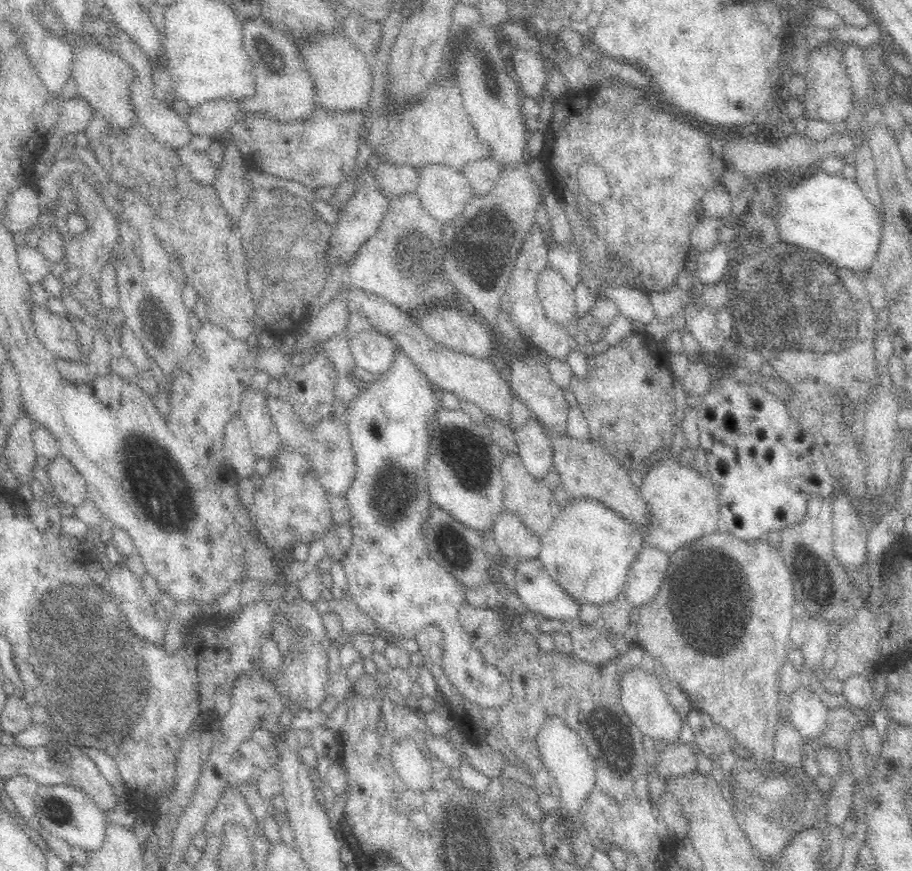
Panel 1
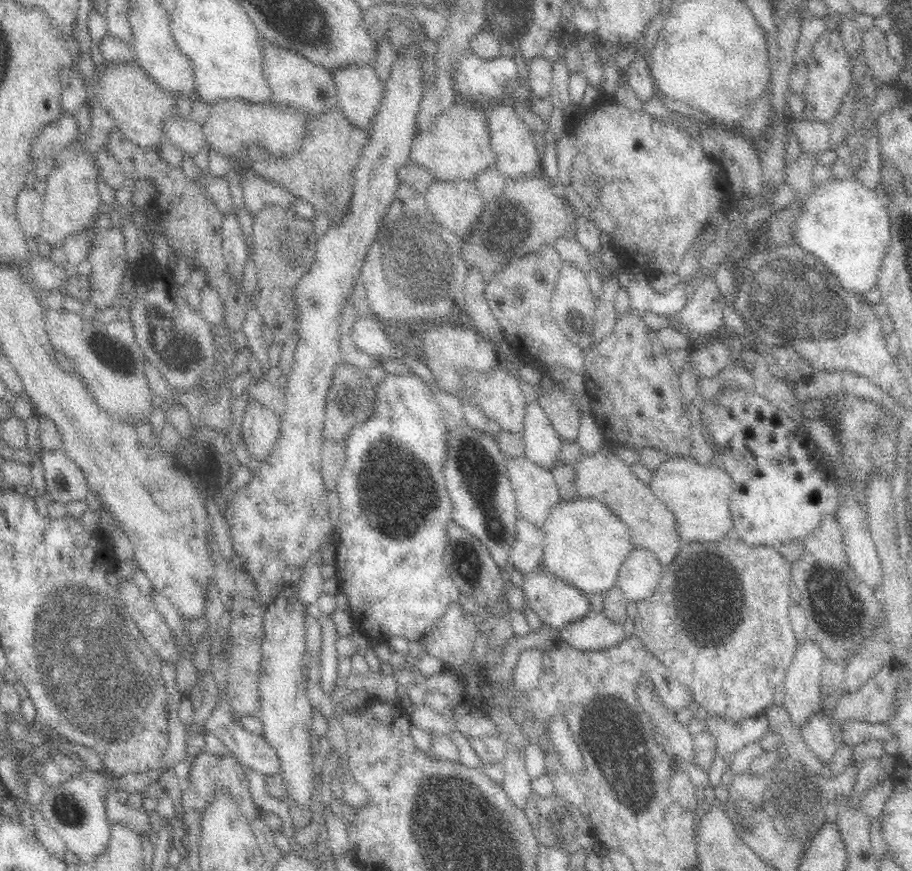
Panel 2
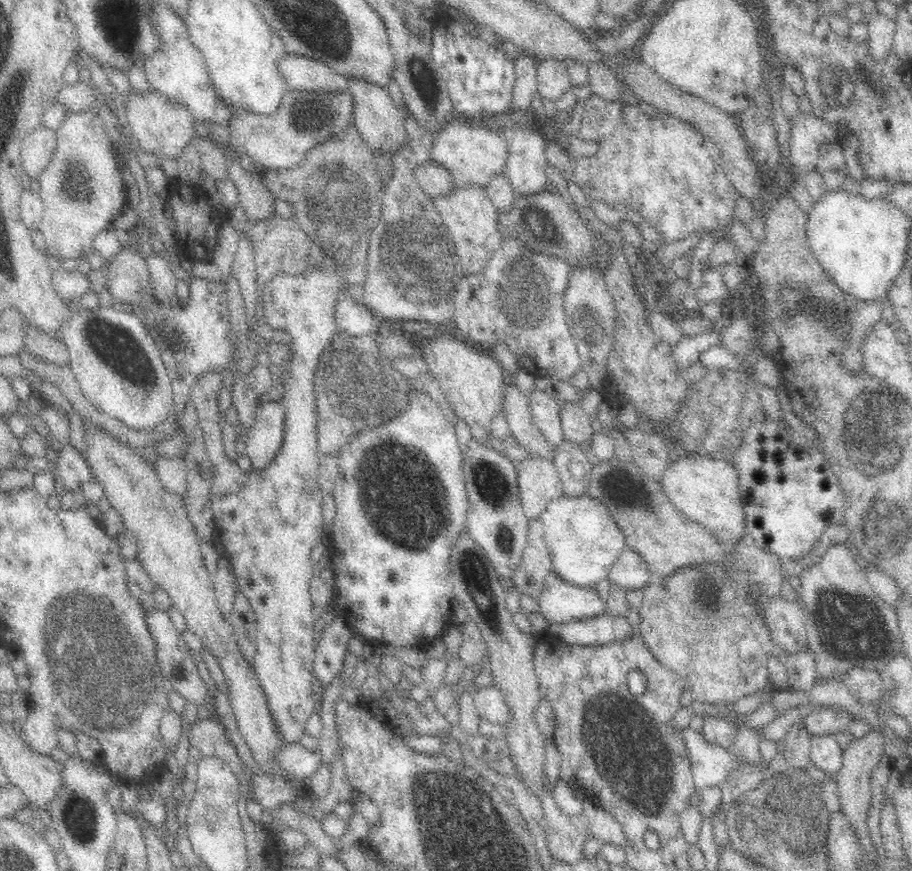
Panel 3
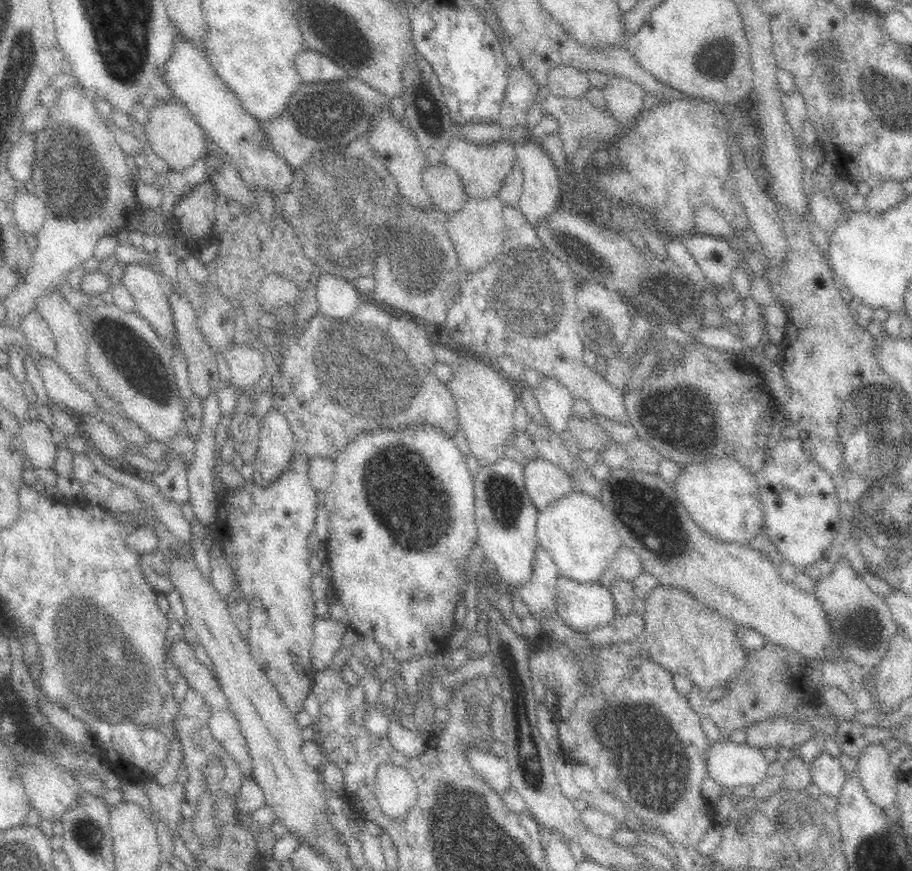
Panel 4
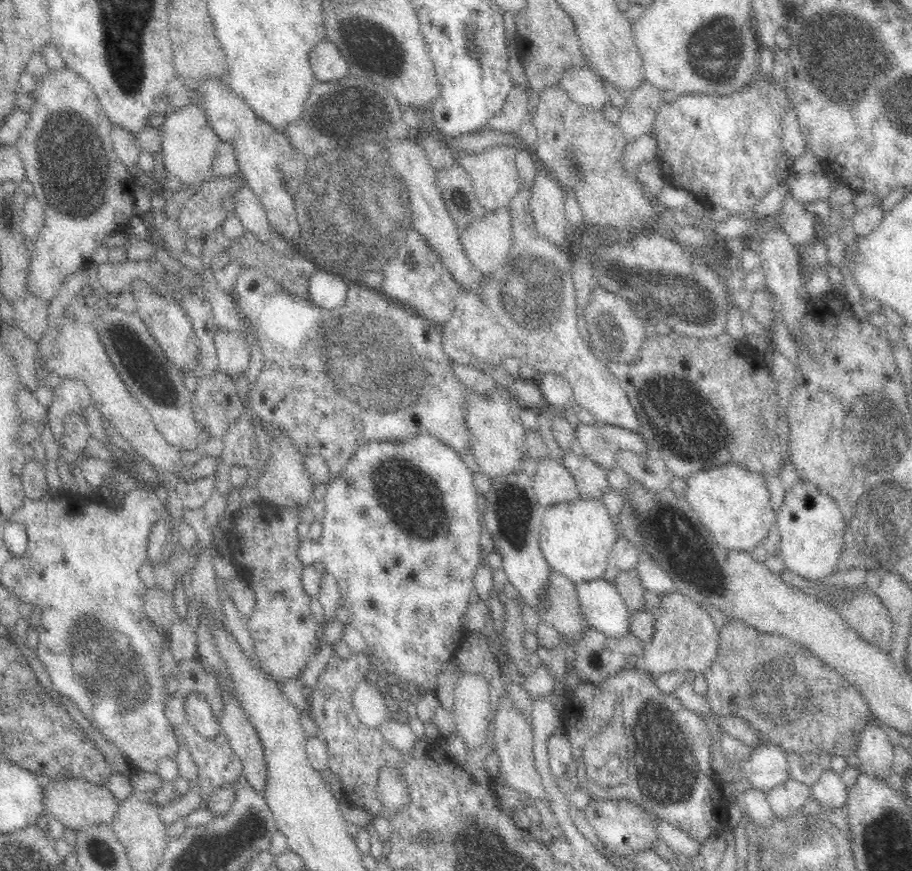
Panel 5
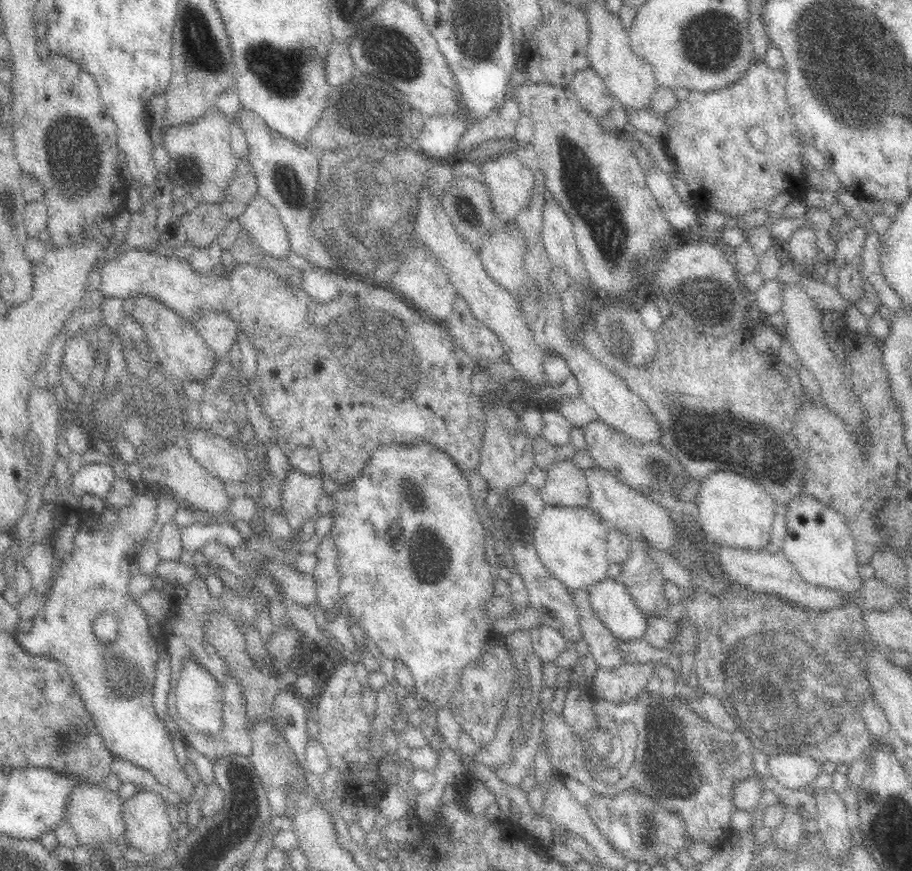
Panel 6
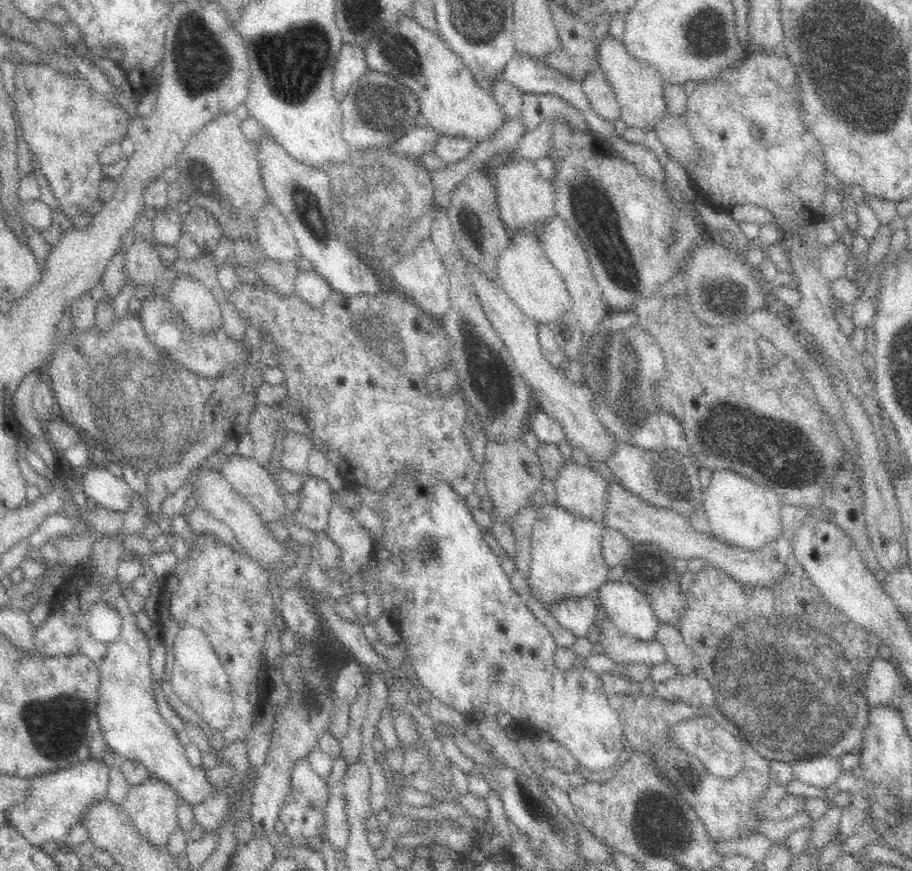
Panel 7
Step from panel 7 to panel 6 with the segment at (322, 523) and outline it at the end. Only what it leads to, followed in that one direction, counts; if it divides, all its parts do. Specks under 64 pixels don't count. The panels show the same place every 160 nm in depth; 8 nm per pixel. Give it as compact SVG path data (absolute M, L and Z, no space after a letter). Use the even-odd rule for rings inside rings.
M289 466L281 481L281 506L294 533L308 519L317 520L316 504L322 491L323 478L304 474Z

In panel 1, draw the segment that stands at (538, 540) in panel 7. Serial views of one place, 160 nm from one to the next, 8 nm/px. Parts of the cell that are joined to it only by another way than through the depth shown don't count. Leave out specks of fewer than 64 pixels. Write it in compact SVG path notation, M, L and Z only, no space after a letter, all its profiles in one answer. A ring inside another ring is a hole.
M573 500L540 538L537 559L580 606L599 607L626 592L626 581L644 544L631 522L594 500Z

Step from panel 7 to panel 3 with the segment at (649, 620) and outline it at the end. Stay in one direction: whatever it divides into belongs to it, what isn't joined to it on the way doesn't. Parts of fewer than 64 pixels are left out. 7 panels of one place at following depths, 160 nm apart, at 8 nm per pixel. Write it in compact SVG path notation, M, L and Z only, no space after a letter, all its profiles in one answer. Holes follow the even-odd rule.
M552 570L546 574L544 586L542 586L540 594L536 596L534 601L538 606L537 612L539 612L550 625L563 625L570 621L584 620L605 612L605 603L600 601L598 593L596 593L593 588L582 588L570 585Z

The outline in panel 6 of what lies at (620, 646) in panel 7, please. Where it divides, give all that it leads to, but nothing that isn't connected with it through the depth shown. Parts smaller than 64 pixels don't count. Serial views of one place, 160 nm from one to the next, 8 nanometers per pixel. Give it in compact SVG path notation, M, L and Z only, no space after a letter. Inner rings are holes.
M587 587L570 590L574 607L578 608L578 627L580 639L588 645L589 653L594 657L598 669L614 668L623 665L619 654L617 638L604 627L598 615L594 613Z

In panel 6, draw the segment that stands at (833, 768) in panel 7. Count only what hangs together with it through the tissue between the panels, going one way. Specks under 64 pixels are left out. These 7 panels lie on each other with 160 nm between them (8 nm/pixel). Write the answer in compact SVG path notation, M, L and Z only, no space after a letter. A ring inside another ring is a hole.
M767 751L766 768L769 776L786 789L803 790L823 770L822 763L799 754L780 752L771 754Z

